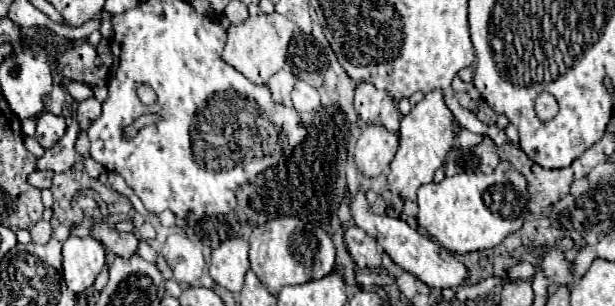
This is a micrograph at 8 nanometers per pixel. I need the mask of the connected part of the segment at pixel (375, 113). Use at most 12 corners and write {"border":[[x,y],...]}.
{"border":[[371,83],[355,89],[355,111],[365,123],[399,131],[399,109]]}

